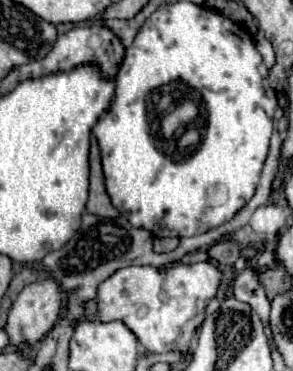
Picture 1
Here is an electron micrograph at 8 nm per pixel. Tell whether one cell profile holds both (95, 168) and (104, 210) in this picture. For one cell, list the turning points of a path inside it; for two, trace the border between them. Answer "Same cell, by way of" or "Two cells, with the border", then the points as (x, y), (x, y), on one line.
Same cell, by way of (96, 189)

